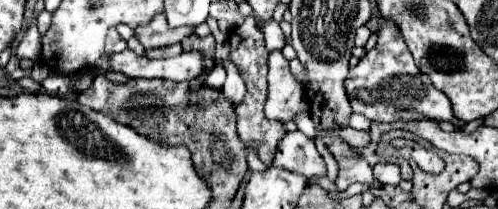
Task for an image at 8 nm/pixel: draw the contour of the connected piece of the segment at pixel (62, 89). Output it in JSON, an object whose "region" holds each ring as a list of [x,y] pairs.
{"region":[[[50,75],[46,77],[40,85],[42,89],[48,93],[48,95],[54,95],[54,97],[66,97],[70,93],[70,77],[60,77],[60,75]]]}

